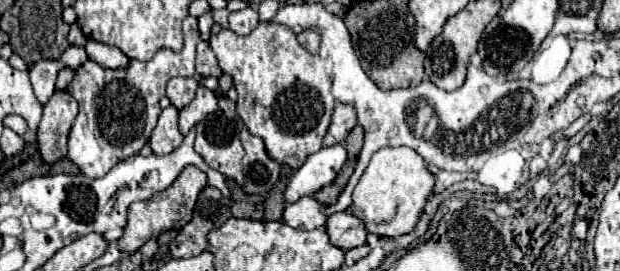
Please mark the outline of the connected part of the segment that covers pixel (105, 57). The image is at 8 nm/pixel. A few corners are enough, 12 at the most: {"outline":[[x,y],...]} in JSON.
{"outline":[[92,39],[86,53],[106,69],[124,69],[130,61],[118,47]]}

